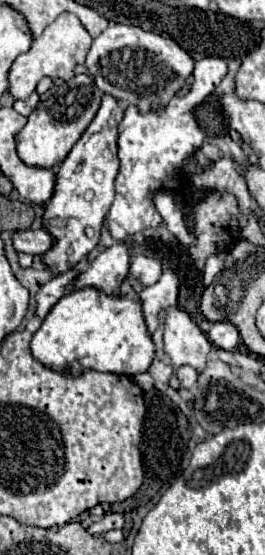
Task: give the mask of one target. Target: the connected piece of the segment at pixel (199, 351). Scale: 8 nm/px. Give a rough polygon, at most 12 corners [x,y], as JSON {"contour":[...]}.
{"contour":[[170,307],[164,349],[174,367],[204,369],[212,343],[192,317]]}

